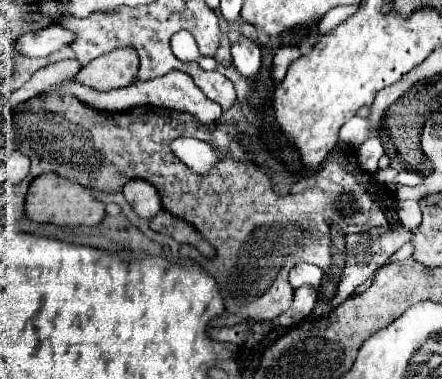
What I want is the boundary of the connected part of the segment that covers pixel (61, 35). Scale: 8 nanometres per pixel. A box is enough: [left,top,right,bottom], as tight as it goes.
[18,25,76,57]

